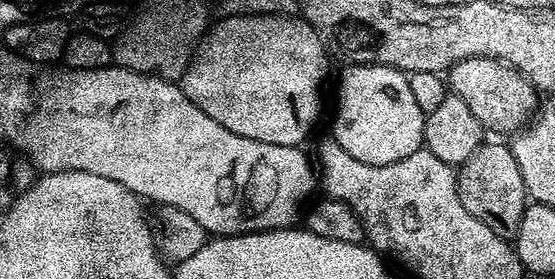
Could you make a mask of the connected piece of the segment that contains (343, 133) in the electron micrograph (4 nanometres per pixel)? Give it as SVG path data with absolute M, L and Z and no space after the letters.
M352 64L342 70L344 72L339 80L339 101L335 104L333 138L339 143L341 150L345 150L345 154L353 154L357 162L365 162L369 166L389 166L389 162L401 162L401 158L409 158L409 154L424 147L425 114L409 91L408 73L384 64Z

